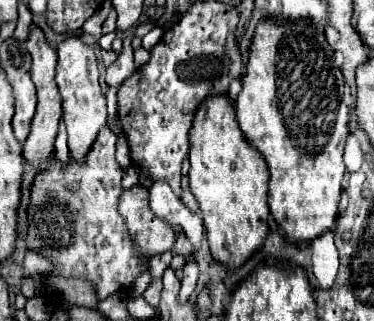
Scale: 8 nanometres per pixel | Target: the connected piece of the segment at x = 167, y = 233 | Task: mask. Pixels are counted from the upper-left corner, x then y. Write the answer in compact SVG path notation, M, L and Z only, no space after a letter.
M136 184L130 190L124 190L120 200L120 212L126 220L136 248L142 254L154 256L158 252L174 248L174 226L152 212L148 188Z

